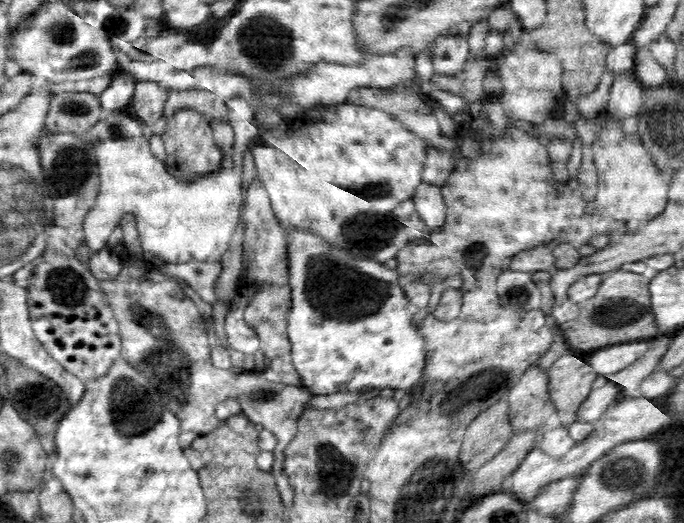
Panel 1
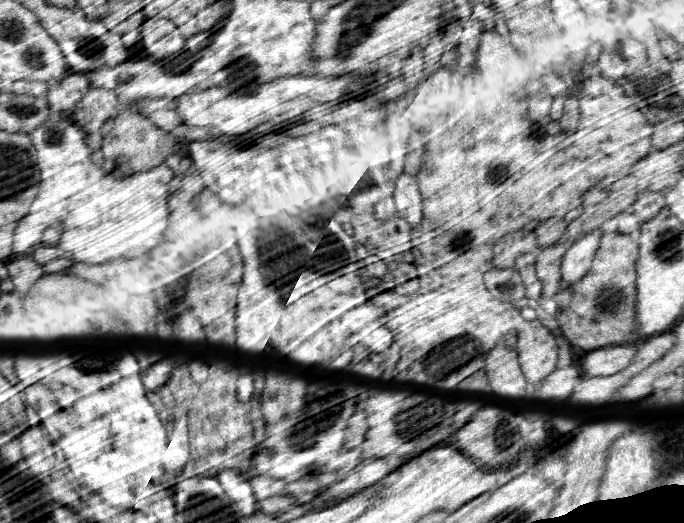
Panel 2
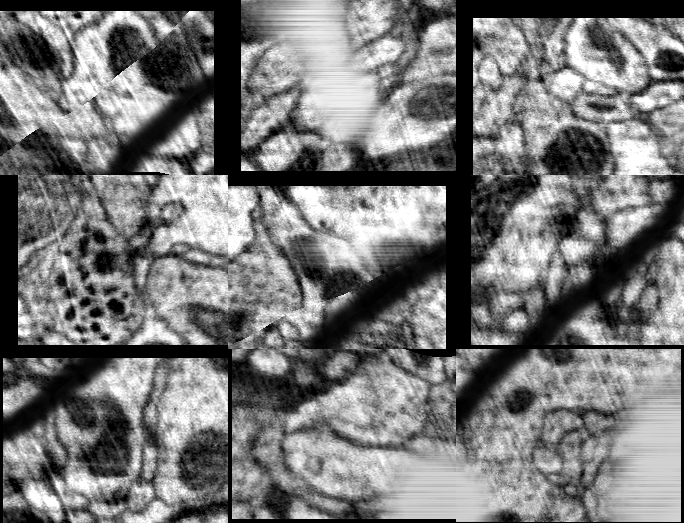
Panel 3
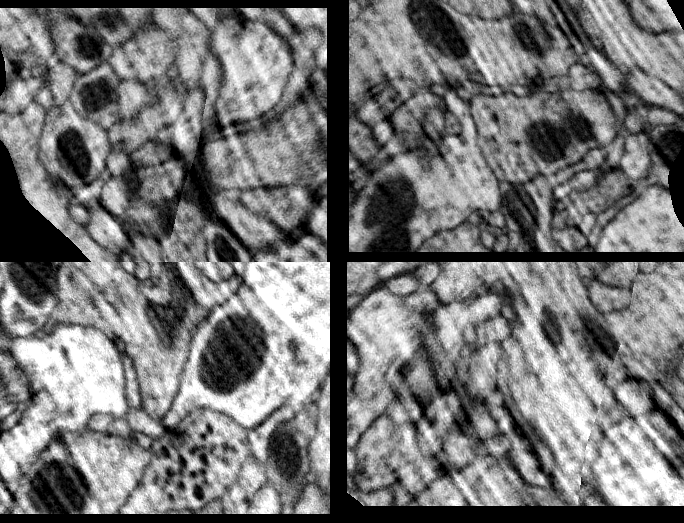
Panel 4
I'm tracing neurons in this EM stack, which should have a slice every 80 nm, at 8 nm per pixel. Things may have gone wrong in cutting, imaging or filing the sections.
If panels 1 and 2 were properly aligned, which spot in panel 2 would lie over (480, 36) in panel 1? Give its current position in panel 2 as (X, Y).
(442, 33)

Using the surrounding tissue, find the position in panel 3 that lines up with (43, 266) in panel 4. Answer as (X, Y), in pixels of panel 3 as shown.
(305, 272)

